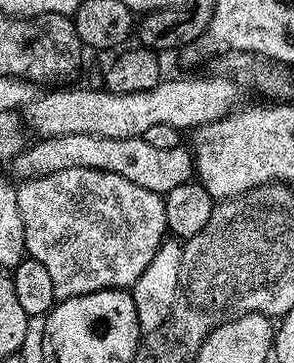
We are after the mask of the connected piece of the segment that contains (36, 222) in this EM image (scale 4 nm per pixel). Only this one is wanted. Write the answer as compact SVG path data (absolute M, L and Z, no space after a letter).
M57 171L53 175L24 180L18 191L21 219L25 223L27 257L37 259L37 263L49 271L59 301L102 289L130 290L168 236L163 197L109 171Z

